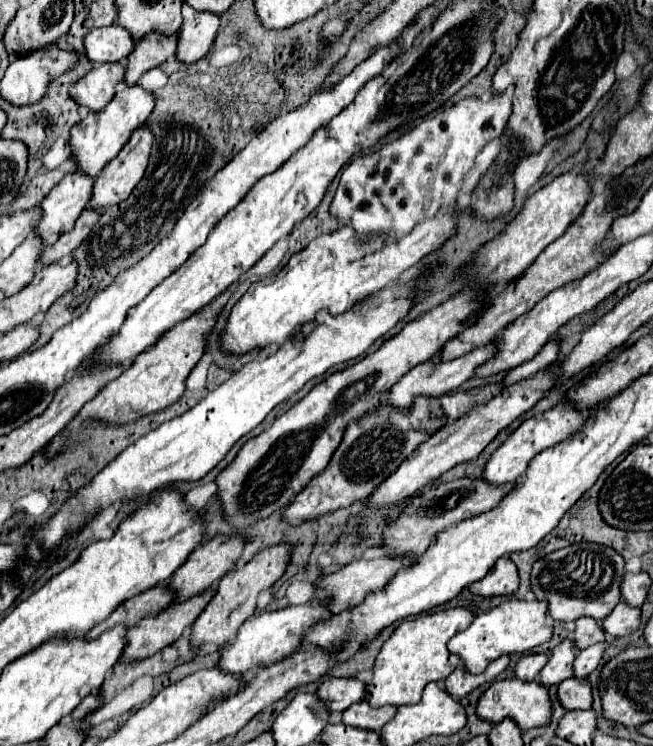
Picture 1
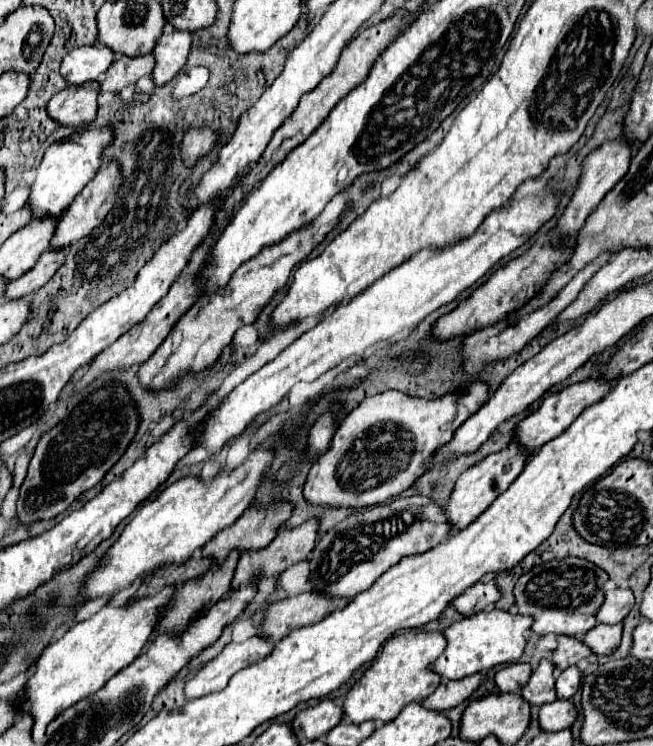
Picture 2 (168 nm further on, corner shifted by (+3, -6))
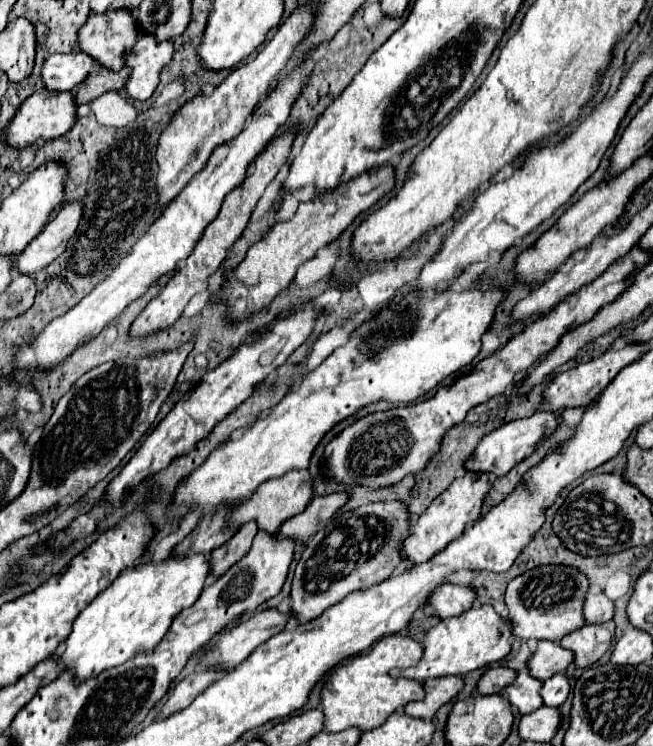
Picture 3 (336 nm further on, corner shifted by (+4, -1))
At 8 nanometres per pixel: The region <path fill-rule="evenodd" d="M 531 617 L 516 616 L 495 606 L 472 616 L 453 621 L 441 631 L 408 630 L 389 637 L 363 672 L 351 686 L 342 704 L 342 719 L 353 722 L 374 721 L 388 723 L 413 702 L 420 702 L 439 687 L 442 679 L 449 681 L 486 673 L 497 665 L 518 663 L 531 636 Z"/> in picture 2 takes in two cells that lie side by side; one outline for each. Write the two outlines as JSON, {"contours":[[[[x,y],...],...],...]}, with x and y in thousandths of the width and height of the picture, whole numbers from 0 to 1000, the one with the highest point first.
{"contours":[[[[758,812],[694,832],[691,839],[677,846],[683,866],[669,883],[658,889],[658,897],[671,908],[694,913],[730,902],[744,902],[755,893],[766,890],[793,889],[802,875],[807,857],[813,853],[812,839],[815,838],[813,827],[798,826],[798,823],[787,826]]],[[[625,845],[596,854],[582,867],[576,883],[531,928],[524,944],[524,964],[541,968],[541,972],[562,966],[594,969],[625,944],[658,933],[678,910],[660,899],[658,889],[669,883],[681,866],[681,851],[675,846]]]]}

